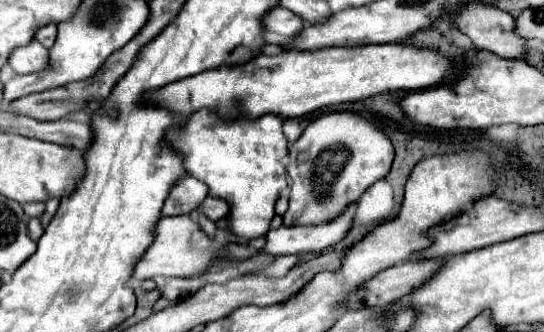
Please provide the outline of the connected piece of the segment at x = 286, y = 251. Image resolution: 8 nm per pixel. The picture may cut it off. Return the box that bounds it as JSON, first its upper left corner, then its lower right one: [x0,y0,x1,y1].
[263,203,357,255]

